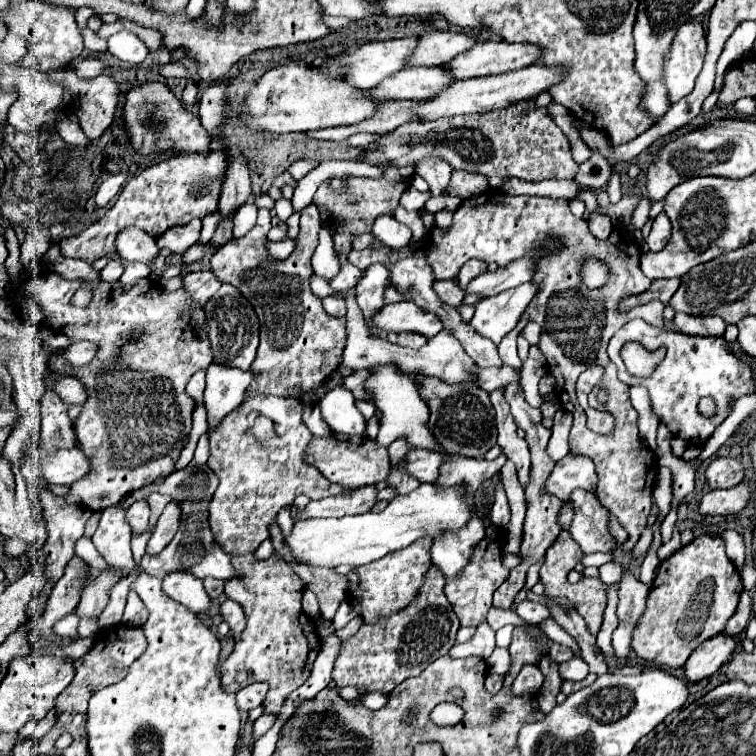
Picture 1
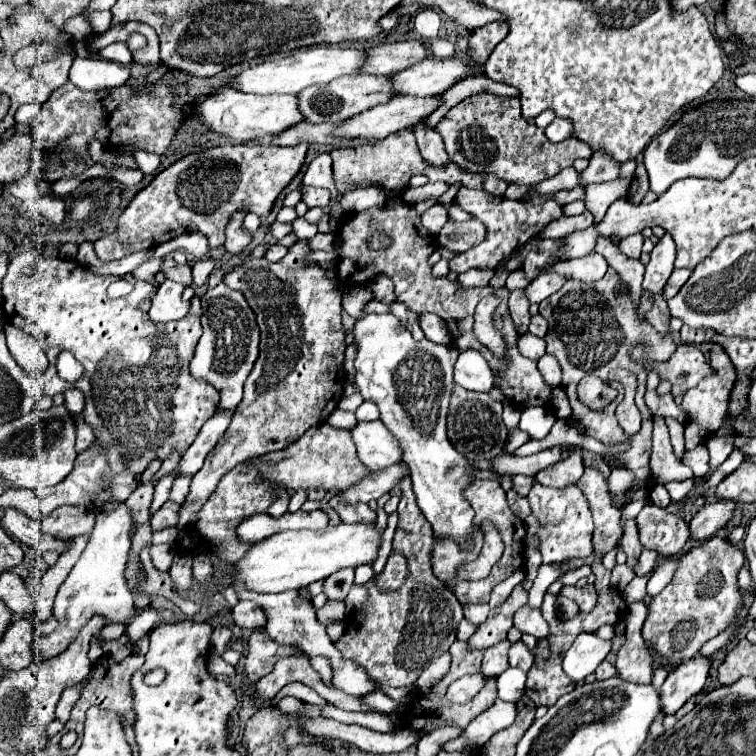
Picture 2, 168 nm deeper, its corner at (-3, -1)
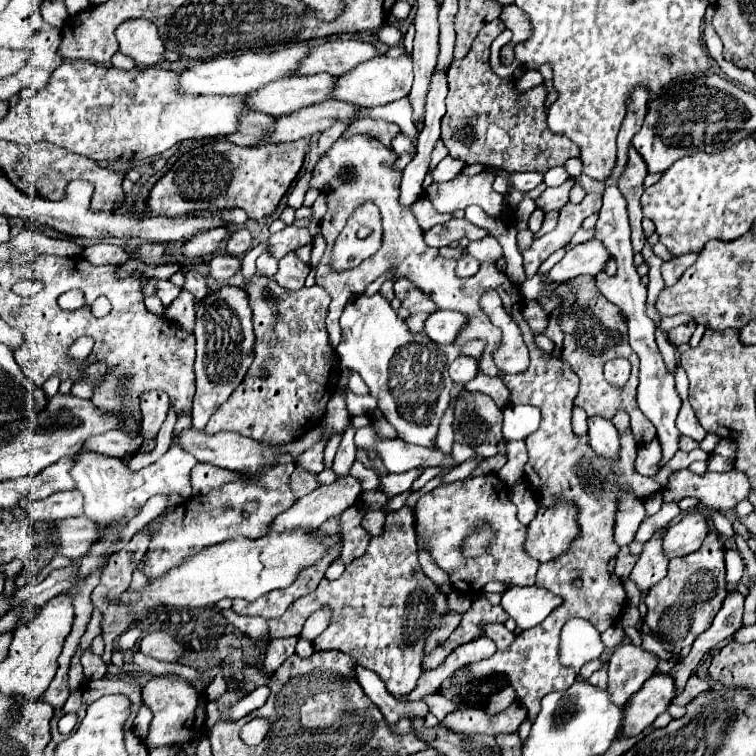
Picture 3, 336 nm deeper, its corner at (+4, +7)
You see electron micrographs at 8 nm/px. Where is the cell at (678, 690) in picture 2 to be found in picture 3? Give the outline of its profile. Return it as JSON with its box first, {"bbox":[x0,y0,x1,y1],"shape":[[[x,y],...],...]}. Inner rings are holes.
{"bbox":[623,674,675,736],"shape":[[[653,674],[643,686],[637,696],[631,696],[627,702],[627,714],[623,732],[629,736],[641,734],[653,720],[667,710],[671,698],[675,696],[675,680],[671,674]]]}

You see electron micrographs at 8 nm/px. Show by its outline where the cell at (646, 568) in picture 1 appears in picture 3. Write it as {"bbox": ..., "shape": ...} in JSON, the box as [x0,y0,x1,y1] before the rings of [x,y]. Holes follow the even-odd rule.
{"bbox":[609,642,657,704],"shape":[[[621,642],[615,646],[609,658],[609,692],[615,704],[627,704],[627,700],[651,678],[657,670],[657,654],[635,646],[631,642]]]}

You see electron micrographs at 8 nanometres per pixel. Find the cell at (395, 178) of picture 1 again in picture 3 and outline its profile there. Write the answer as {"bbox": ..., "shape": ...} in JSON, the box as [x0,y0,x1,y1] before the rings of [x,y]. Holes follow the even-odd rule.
{"bbox":[343,120,399,148],"shape":[[[357,120],[353,122],[343,136],[355,136],[355,134],[369,134],[371,138],[379,140],[383,146],[391,148],[391,140],[399,134],[399,126],[397,124],[389,124],[389,122],[379,122],[379,120]]]}

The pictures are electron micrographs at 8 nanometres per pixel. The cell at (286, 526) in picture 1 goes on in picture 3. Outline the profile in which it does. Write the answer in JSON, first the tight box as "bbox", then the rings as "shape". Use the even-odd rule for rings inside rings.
{"bbox":[295,442,325,474],"shape":[[[317,442],[313,444],[309,450],[305,450],[301,456],[297,456],[295,466],[301,466],[307,472],[319,474],[323,470],[323,450],[325,450],[325,442]]]}

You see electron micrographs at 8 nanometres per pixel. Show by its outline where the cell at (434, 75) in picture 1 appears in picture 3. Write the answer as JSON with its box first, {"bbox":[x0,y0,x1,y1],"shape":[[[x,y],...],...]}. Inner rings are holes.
{"bbox":[247,72,337,116],"shape":[[[327,72],[311,76],[287,76],[285,80],[275,80],[259,92],[249,94],[247,102],[255,112],[259,110],[271,116],[285,116],[289,112],[297,112],[299,108],[331,100],[335,82],[337,76]]]}

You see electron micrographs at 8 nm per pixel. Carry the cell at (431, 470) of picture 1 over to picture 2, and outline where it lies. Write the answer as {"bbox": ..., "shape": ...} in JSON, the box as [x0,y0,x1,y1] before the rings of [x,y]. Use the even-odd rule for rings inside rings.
{"bbox":[340,464,410,504],"shape":[[[406,464],[388,466],[384,470],[370,472],[368,476],[364,476],[364,480],[358,480],[352,488],[340,492],[340,496],[344,496],[344,504],[356,504],[356,502],[368,504],[370,500],[378,500],[382,494],[390,492],[400,482],[400,478],[408,474],[410,470]]]}

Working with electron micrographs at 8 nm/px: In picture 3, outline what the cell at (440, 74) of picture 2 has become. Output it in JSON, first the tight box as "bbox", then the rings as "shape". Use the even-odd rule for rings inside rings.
{"bbox":[333,54,413,108],"shape":[[[403,54],[399,58],[389,58],[389,56],[379,56],[379,60],[369,60],[365,64],[359,64],[353,72],[347,72],[345,76],[339,76],[333,98],[353,102],[365,108],[373,108],[379,104],[389,104],[395,100],[401,100],[409,94],[413,84],[413,58]]]}

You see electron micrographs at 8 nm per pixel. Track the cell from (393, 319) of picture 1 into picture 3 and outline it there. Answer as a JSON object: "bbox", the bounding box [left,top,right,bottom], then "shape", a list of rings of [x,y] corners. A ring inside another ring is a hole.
{"bbox":[423,310,467,344],"shape":[[[437,310],[427,316],[423,332],[437,344],[449,344],[455,340],[457,332],[465,326],[467,318],[461,312]]]}

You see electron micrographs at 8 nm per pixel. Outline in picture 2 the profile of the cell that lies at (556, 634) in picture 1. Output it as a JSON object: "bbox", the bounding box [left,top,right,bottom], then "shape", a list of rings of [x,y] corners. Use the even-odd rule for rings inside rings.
{"bbox":[514,604,548,638],"shape":[[[528,604],[516,610],[516,614],[514,614],[514,626],[520,632],[532,634],[536,638],[544,638],[548,634],[548,622],[542,618],[540,608],[530,608]]]}

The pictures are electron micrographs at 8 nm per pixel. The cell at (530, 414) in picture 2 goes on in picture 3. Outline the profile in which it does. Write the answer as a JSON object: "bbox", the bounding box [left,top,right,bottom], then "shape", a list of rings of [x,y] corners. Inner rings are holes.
{"bbox":[503,404,541,440],"shape":[[[509,404],[505,410],[503,436],[507,440],[525,440],[539,428],[541,414],[535,406],[513,406]]]}

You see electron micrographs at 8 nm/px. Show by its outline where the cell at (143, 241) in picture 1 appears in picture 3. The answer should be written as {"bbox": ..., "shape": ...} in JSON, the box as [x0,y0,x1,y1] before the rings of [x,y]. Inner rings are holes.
{"bbox":[181,270,209,300],"shape":[[[181,270],[185,274],[185,284],[183,284],[183,290],[191,292],[197,300],[199,298],[205,298],[209,294],[209,288],[207,288],[207,282],[201,274],[193,272],[193,270]]]}

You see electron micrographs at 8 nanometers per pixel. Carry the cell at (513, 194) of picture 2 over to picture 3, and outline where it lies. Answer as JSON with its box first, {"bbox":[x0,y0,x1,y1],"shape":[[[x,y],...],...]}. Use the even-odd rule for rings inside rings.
{"bbox":[543,166,569,186],"shape":[[[561,166],[561,168],[551,168],[551,170],[545,174],[543,182],[545,182],[547,186],[559,186],[559,184],[563,184],[567,178],[569,178],[569,174],[567,174],[567,170]]]}

